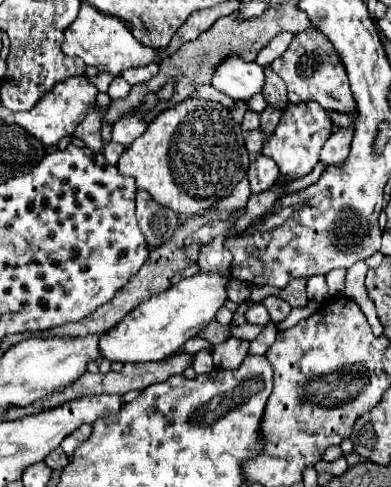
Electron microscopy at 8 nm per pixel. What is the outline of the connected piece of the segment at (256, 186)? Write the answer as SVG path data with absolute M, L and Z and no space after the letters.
M259 155L249 171L247 171L247 177L249 177L249 183L251 183L251 191L253 193L263 193L267 191L277 179L279 179L279 167L275 165L273 159L265 157L265 155Z

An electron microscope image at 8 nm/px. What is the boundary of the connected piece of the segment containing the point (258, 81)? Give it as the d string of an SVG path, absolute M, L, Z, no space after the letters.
M229 55L229 57L225 57L215 67L213 77L211 77L211 85L217 91L221 91L223 95L227 95L227 97L231 97L231 99L237 101L237 99L251 99L255 93L259 93L261 87L263 87L263 79L265 79L265 75L263 75L263 67L261 65L257 65L255 61L251 61L251 63L243 61L237 55Z

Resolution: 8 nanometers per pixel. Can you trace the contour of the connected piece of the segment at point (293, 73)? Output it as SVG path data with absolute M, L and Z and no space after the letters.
M303 31L297 33L289 45L289 49L271 63L273 71L285 81L289 103L303 103L303 101L317 101L327 111L347 113L353 115L357 103L353 99L345 65L333 51L333 45L325 35L319 31Z

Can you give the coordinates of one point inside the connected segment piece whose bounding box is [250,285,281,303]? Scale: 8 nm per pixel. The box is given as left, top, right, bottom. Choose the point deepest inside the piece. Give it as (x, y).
(258, 293)

